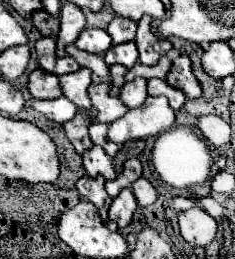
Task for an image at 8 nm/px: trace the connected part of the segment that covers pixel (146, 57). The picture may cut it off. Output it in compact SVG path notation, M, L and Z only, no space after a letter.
M143 16L139 22L137 22L137 48L139 48L139 62L141 64L155 64L159 62L161 56L165 56L173 44L165 38L159 38L151 32L151 22L153 18L151 16Z

